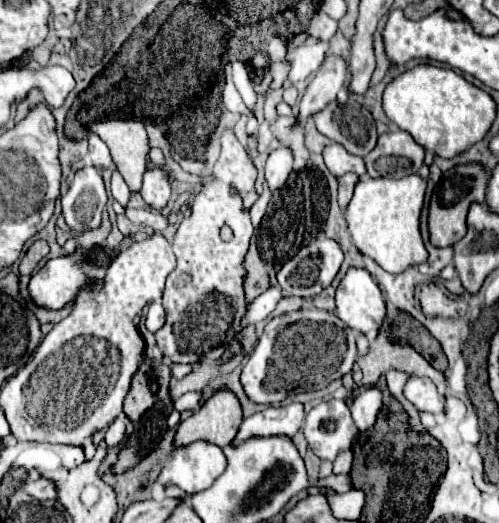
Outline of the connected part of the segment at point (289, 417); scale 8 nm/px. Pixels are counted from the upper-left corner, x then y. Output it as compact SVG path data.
M302 403L266 407L242 421L240 431L234 441L238 443L248 437L256 437L256 433L258 433L258 437L268 437L268 435L278 435L278 433L282 433L286 437L294 437L294 433L302 427L302 421L304 421Z

